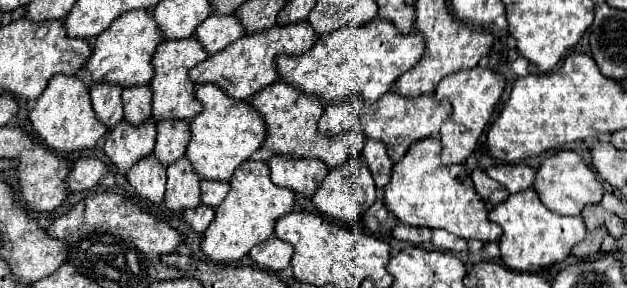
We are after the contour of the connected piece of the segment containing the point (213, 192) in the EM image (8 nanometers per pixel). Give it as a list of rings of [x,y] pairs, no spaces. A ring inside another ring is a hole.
[[[202,180],[202,202],[216,208],[230,192],[228,182],[216,182],[216,180]]]

